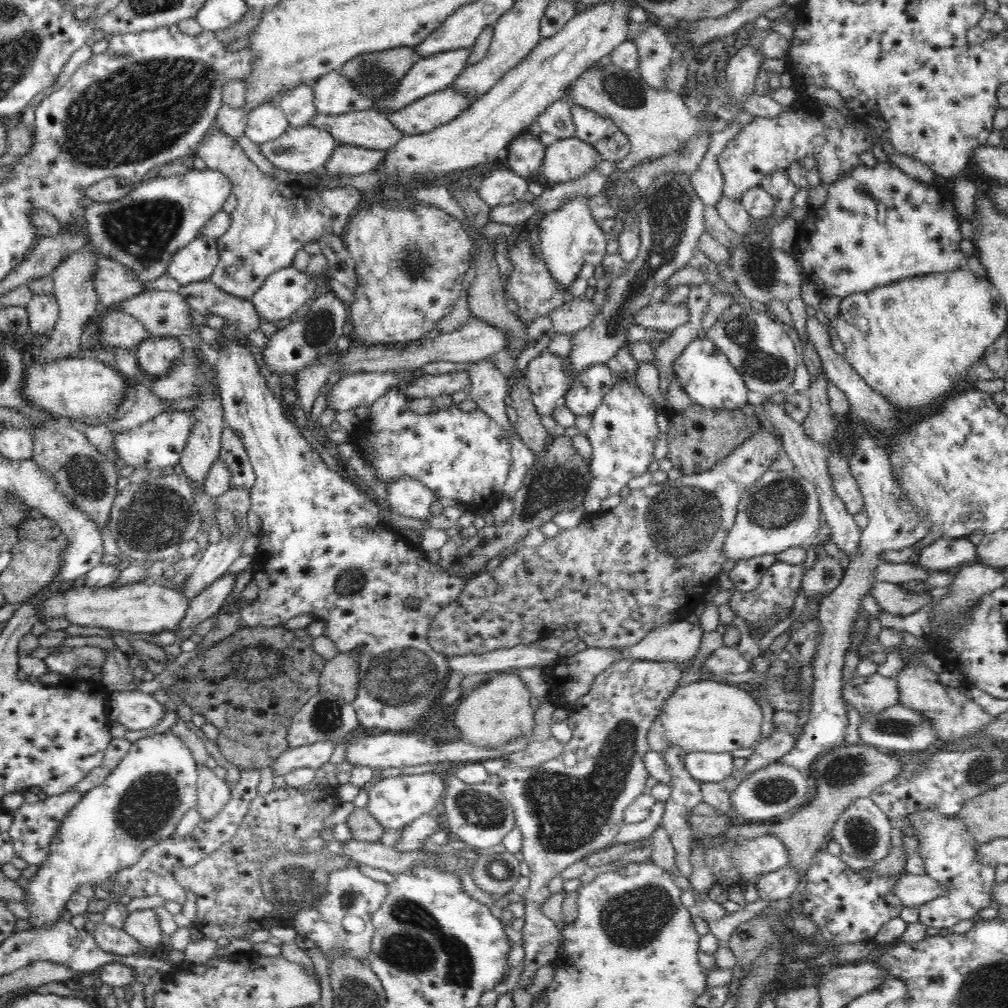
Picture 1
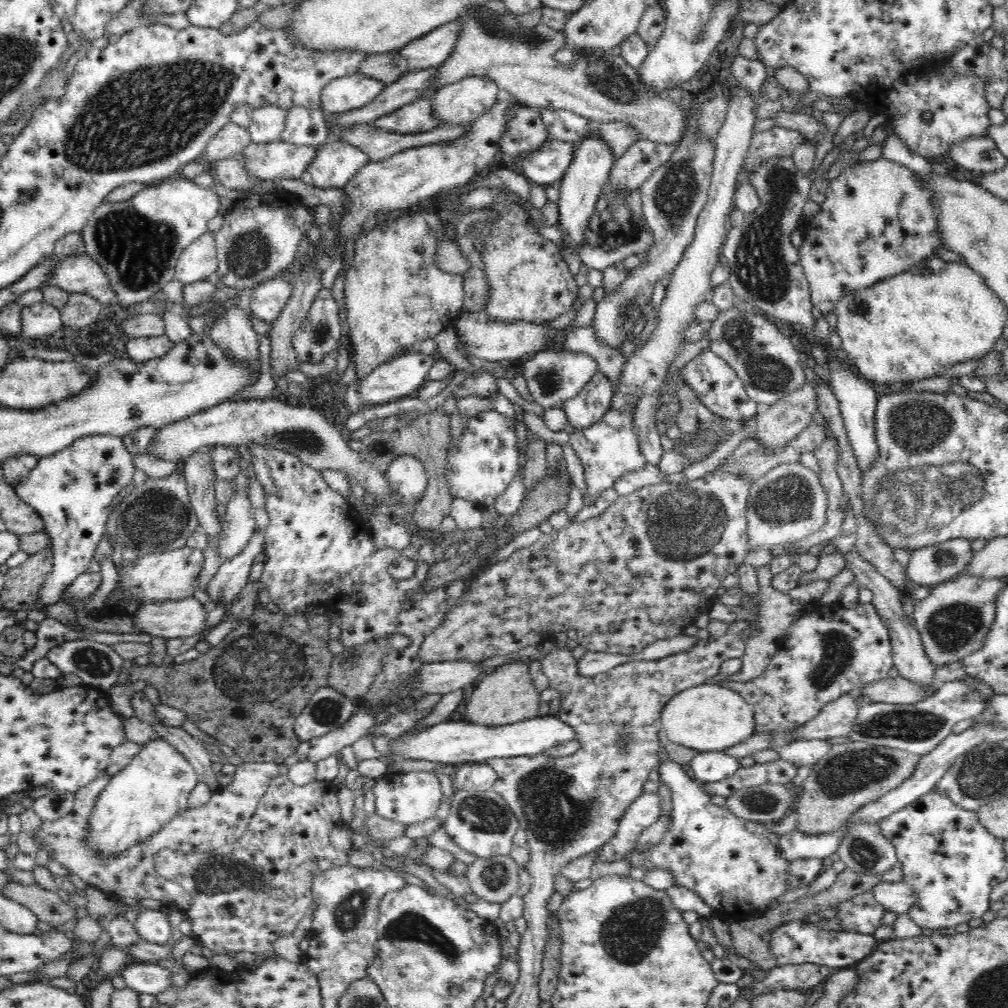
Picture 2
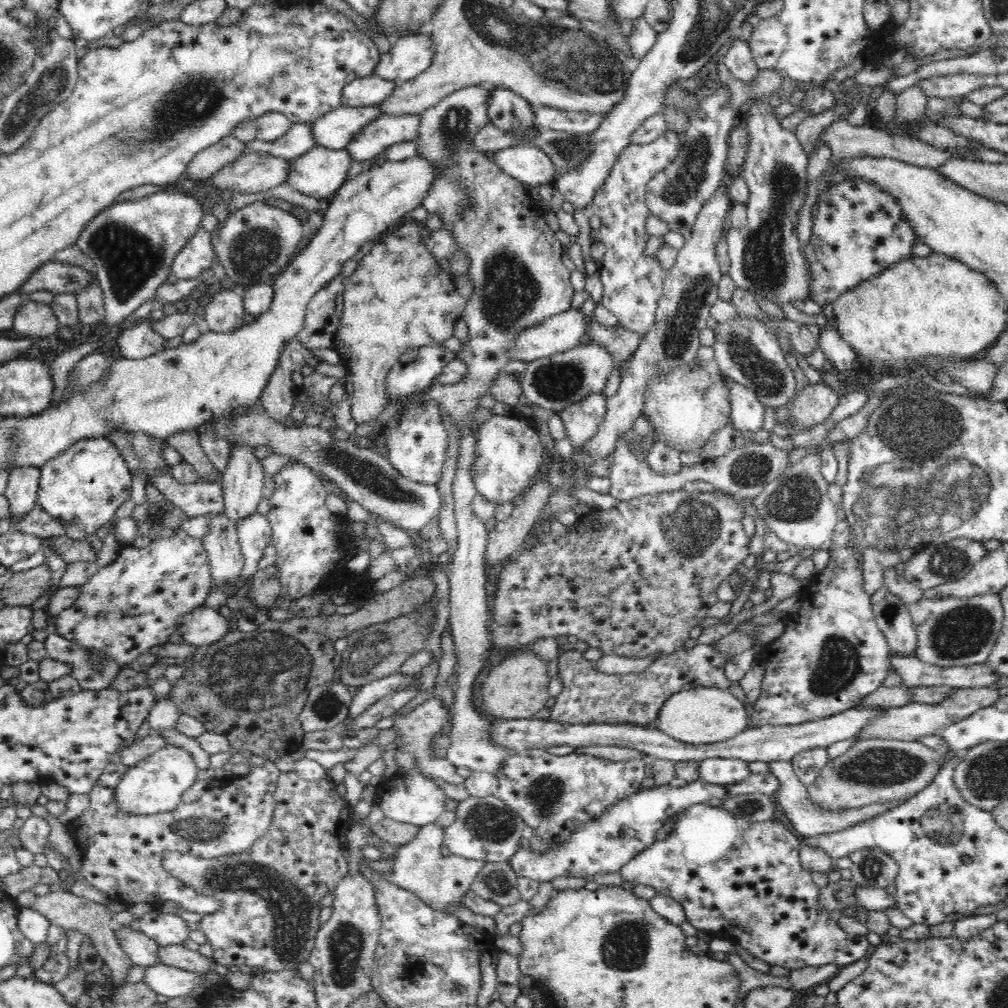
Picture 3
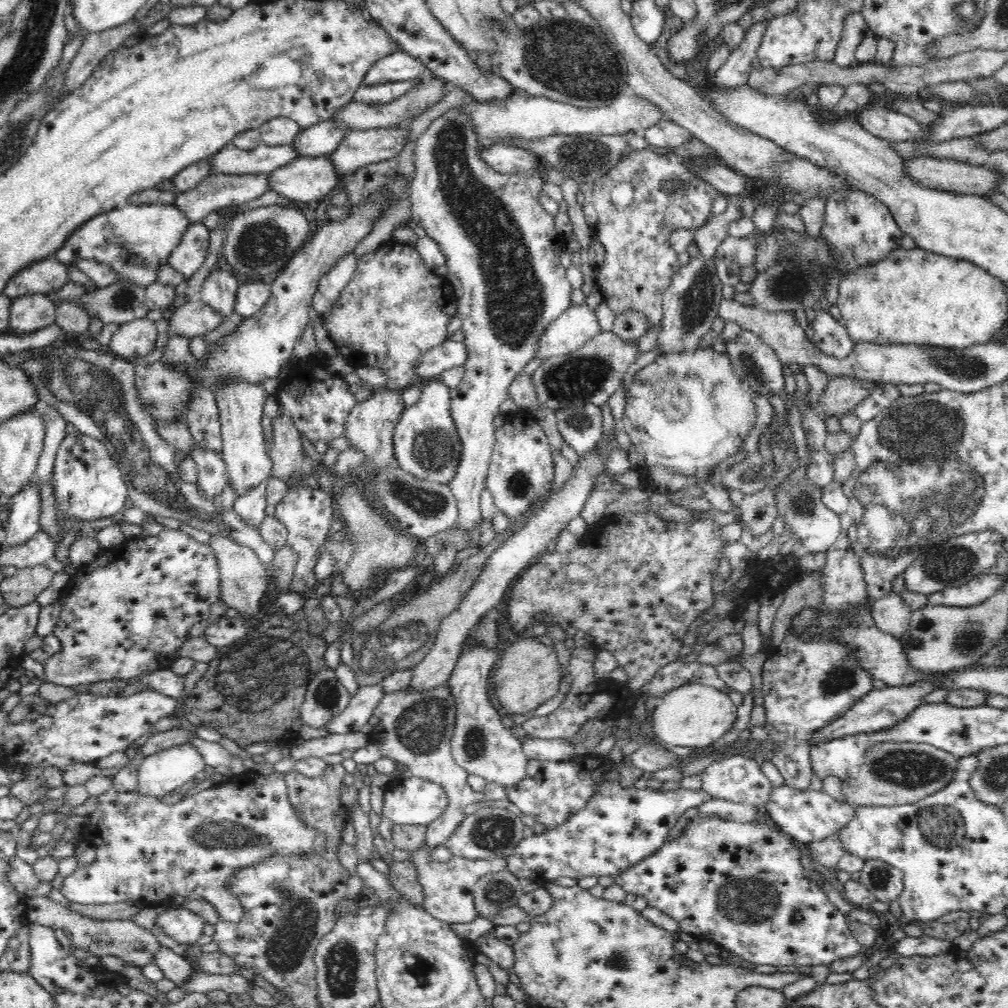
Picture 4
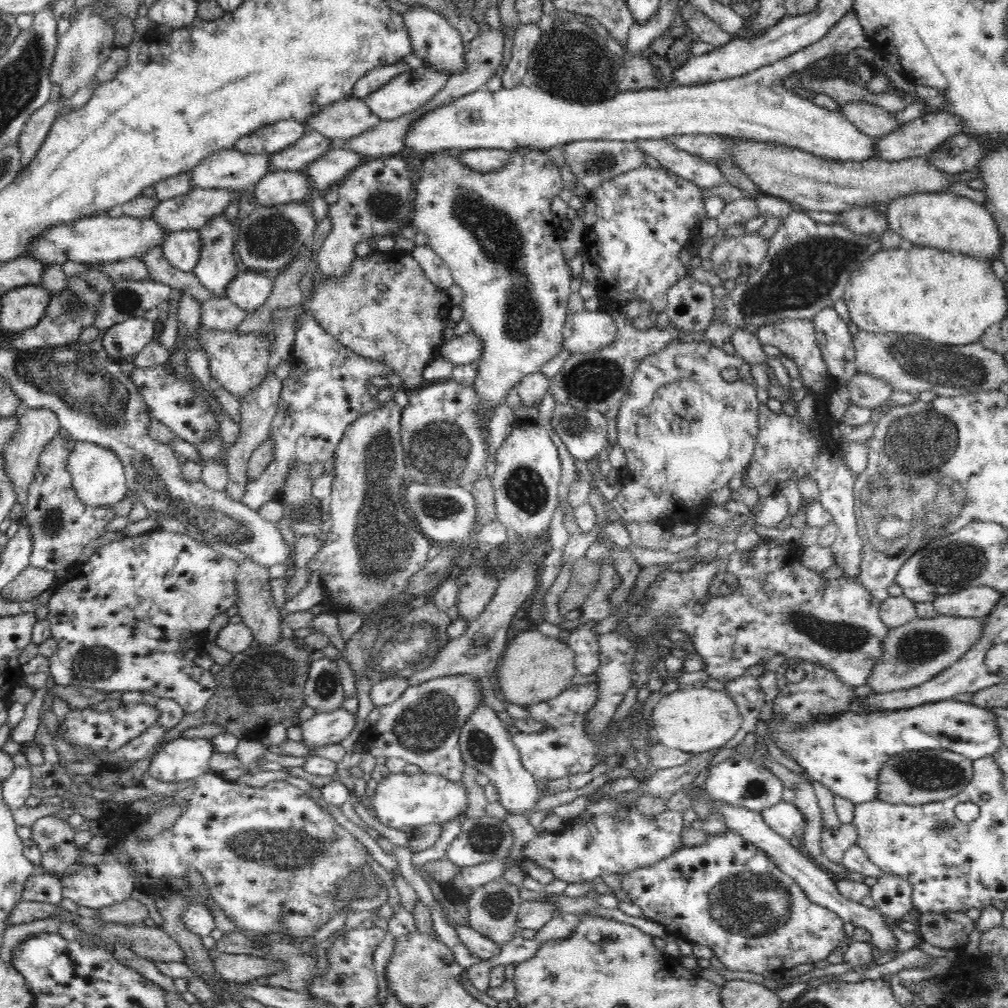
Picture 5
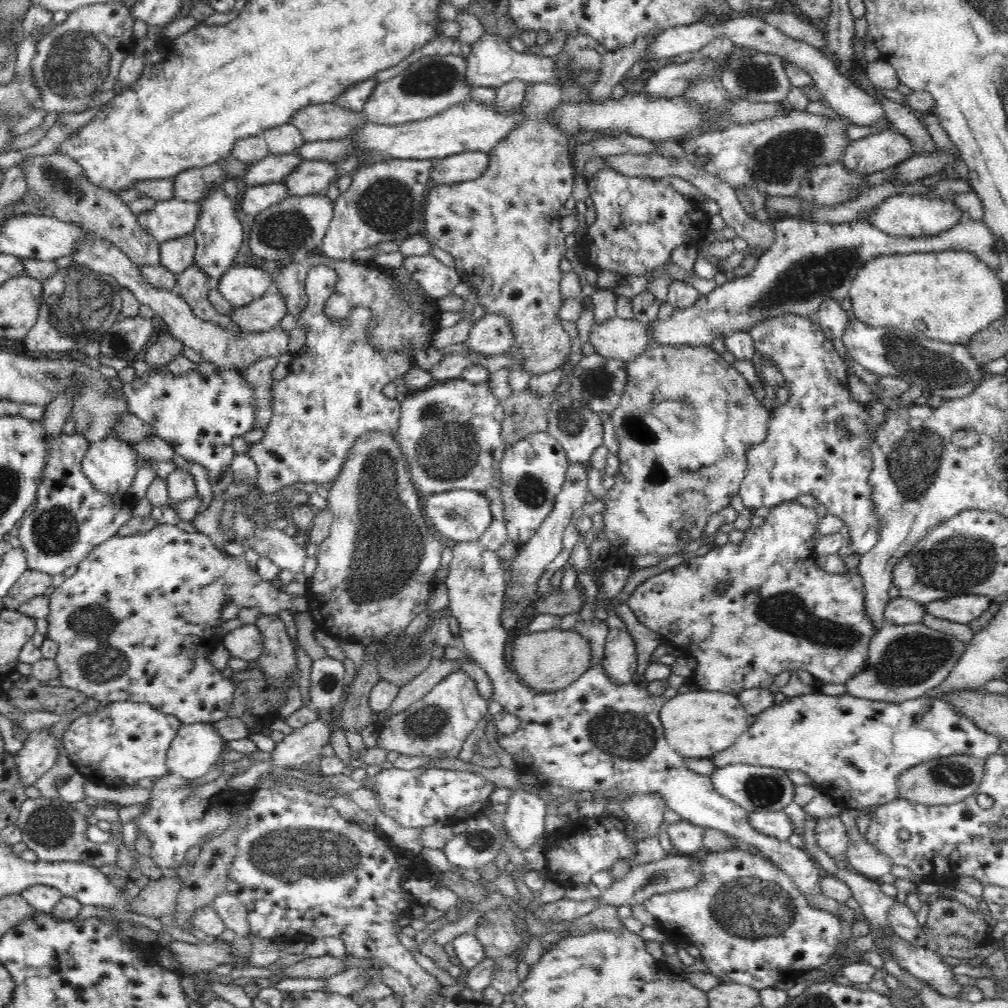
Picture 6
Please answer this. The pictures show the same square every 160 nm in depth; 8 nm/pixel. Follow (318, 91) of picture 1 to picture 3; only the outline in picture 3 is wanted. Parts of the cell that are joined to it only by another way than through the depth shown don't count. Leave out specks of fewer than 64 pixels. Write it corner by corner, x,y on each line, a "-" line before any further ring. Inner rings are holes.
375,74
352,80
342,90
342,105
351,107
374,106
390,96
396,84
392,80
380,78

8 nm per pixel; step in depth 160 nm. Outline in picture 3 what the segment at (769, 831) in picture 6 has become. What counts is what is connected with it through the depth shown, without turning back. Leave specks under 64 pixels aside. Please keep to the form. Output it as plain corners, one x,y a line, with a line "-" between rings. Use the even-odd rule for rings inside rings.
775,760
775,762
768,763
770,767
770,773
776,776
780,788
774,794
774,801
778,806
780,819
785,821
791,829
796,833
799,838
815,838
823,835
830,835
831,832
840,832
850,828
863,820
872,818
878,813
886,812
892,807
898,806
906,800
892,800
892,802
886,802
886,804
870,804
862,808
842,809
837,811
828,811
822,809
820,805
814,803
810,799
810,793
807,791
807,786
804,785
798,776
794,773
792,764
786,760

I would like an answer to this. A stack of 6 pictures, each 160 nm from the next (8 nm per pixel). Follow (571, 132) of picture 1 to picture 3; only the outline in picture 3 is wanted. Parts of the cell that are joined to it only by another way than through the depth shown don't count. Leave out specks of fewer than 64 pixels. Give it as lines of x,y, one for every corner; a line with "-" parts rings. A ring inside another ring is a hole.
537,106
533,109
535,126
542,129
552,129
578,134
592,134
604,122
606,113
574,112
547,106

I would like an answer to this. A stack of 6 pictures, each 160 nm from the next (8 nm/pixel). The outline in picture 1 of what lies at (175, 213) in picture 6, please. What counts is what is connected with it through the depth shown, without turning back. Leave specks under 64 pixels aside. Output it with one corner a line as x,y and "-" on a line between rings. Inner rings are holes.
314,126
292,128
276,138
259,144
259,152
272,162
275,168
286,172
314,172
326,164
333,148
341,143
327,130

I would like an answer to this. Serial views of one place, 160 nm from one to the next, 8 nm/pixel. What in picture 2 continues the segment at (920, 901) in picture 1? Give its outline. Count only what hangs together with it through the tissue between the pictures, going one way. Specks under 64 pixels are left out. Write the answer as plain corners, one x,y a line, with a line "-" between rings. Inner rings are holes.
905,880
900,882
880,881
871,888
873,897
888,912
896,914
907,913
909,908
917,901
914,891

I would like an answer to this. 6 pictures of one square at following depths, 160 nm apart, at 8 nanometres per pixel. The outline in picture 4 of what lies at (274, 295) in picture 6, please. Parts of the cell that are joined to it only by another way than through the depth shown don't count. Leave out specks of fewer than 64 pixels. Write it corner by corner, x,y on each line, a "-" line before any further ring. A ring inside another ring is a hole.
202,300
183,302
177,304
175,308
176,311
169,319
171,323
169,338
176,335
190,338
205,335
206,332
216,330
224,322
224,316

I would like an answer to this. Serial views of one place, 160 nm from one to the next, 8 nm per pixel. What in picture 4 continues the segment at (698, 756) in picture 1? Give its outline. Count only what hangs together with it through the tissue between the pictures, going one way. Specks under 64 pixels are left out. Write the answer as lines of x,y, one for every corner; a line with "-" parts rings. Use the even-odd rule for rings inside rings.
734,755
718,759
710,764
701,774
702,791
707,792
712,799
731,800
738,804
749,804
764,812
766,802
770,800
770,794
775,790
773,783
764,775
759,763
745,757

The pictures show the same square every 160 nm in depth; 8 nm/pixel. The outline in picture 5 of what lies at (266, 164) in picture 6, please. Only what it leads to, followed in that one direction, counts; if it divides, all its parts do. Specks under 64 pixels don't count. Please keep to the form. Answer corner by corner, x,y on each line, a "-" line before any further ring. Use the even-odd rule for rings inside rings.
321,132
306,133
296,144
269,154
269,172
278,170
305,170
315,160
318,160
331,146
332,138
322,136

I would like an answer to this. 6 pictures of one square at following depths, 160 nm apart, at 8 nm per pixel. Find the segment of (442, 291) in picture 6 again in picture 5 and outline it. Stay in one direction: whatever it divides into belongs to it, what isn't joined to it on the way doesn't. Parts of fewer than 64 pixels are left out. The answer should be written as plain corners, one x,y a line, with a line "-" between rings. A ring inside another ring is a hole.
415,246
411,252
414,261
422,267
425,276
434,287
448,291
448,289
455,284
448,264
445,264
440,256
436,255
430,246

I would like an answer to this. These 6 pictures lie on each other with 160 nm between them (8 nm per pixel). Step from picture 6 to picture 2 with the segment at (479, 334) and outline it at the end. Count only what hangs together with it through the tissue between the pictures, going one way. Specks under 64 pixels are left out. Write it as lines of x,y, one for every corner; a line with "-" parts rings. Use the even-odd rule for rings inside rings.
406,352
398,358
380,366
373,371
366,379
356,381
360,399
364,406
375,406
386,404
397,399
404,399
409,395
414,395
418,389
428,382
428,374
437,360
436,355
428,355
422,352

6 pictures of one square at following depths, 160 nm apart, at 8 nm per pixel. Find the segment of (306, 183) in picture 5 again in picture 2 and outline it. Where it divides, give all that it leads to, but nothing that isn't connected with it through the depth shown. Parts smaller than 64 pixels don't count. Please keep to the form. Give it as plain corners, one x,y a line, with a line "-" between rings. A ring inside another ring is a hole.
332,140
317,148
305,178
317,190
343,188
369,162
369,156
359,148
346,141

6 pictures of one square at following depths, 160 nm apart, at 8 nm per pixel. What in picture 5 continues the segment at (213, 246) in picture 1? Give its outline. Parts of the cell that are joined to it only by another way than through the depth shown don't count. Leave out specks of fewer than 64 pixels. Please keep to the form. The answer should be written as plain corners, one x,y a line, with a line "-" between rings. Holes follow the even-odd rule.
199,230
173,231
162,242
164,259
183,272
193,272
200,260
202,239

